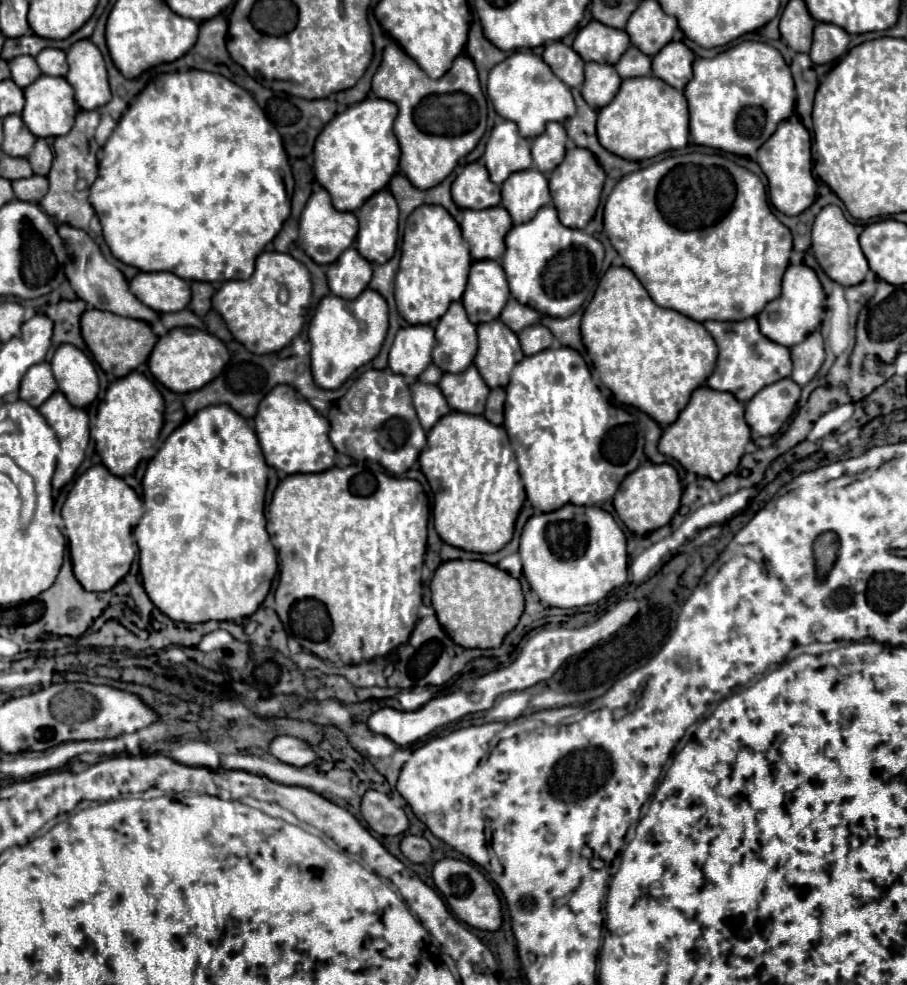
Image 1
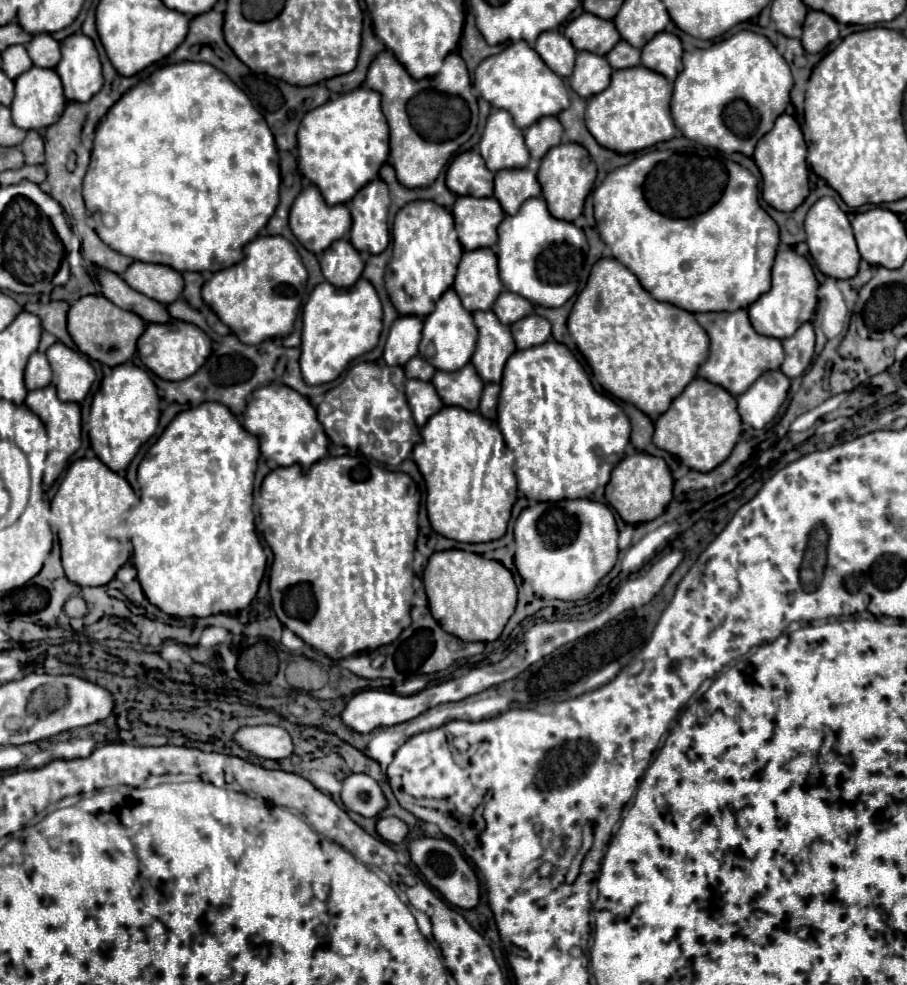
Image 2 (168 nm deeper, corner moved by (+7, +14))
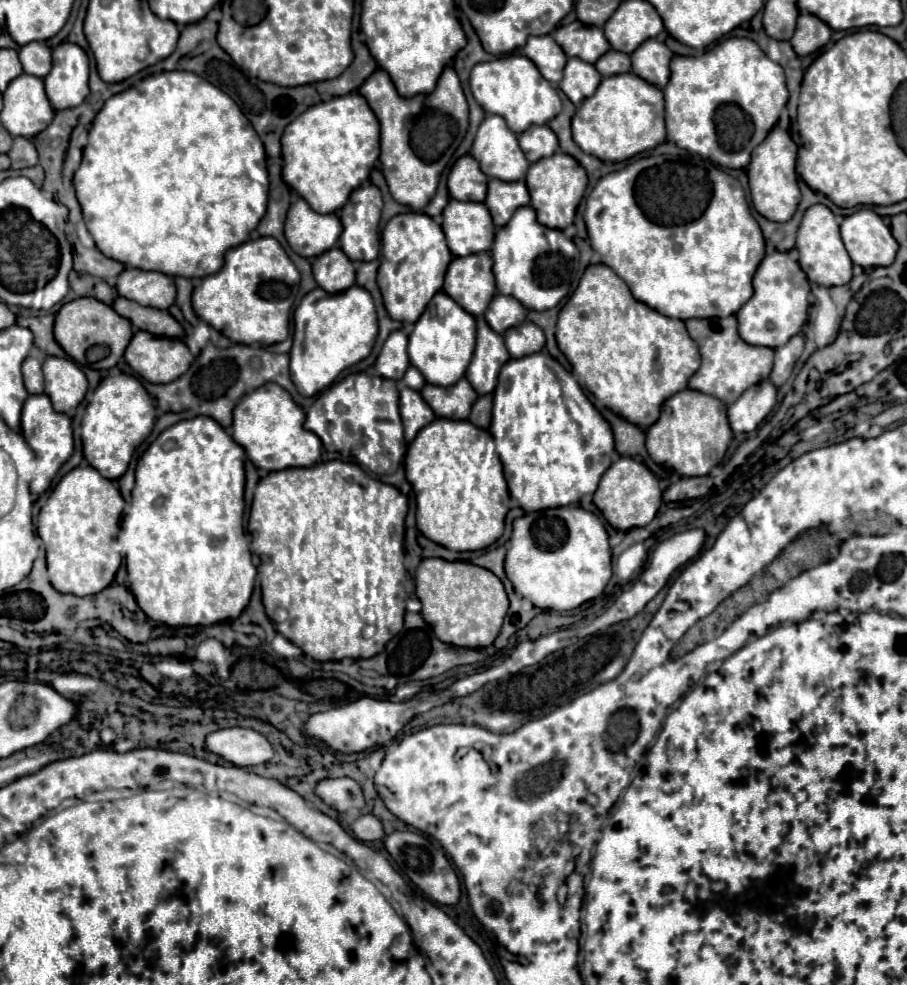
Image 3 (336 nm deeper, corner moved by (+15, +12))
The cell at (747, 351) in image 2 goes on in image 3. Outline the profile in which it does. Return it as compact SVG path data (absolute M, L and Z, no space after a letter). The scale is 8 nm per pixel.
M736 316L728 318L694 318L686 322L686 328L690 336L696 340L700 354L702 354L702 364L698 372L690 378L690 388L700 390L704 394L716 396L724 404L732 404L738 400L738 396L750 388L752 384L758 384L760 380L766 380L772 370L772 360L774 360L774 350L764 348L764 346L752 346L744 342L738 334L738 322Z

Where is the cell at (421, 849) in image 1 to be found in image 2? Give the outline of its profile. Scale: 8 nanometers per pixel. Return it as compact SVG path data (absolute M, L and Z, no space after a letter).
M378 818L376 820L376 832L378 832L378 836L382 840L398 844L398 842L402 842L406 838L408 826L398 818Z

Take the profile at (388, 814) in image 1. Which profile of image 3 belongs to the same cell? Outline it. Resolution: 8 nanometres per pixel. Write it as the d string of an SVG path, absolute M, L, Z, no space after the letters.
M330 778L316 786L316 794L338 812L348 812L352 808L364 808L366 798L362 786L352 778Z

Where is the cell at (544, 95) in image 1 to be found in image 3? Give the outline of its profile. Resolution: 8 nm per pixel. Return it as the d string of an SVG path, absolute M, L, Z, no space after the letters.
M508 54L504 58L496 58L492 62L480 62L470 72L470 90L476 102L488 114L498 114L506 120L508 128L516 134L524 132L524 128L532 124L546 124L552 116L560 114L562 102L552 84L540 76L538 68L520 54Z

